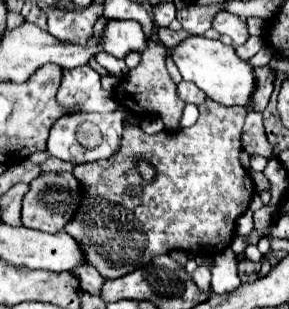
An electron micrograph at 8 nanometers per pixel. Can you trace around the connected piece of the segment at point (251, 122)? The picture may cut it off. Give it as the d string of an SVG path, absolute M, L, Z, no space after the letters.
M250 111L246 115L244 121L244 129L242 129L242 149L248 155L262 155L266 159L272 159L272 147L266 139L264 127L262 127L262 113L258 111Z

